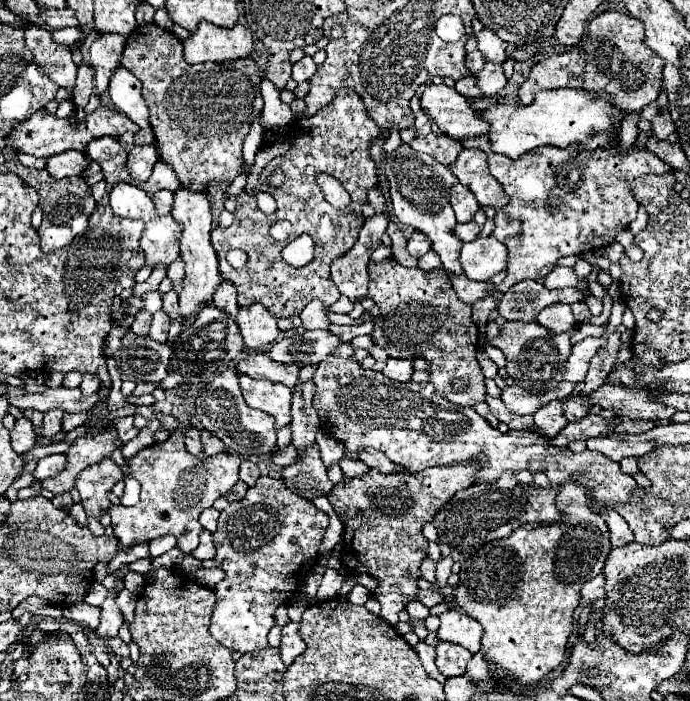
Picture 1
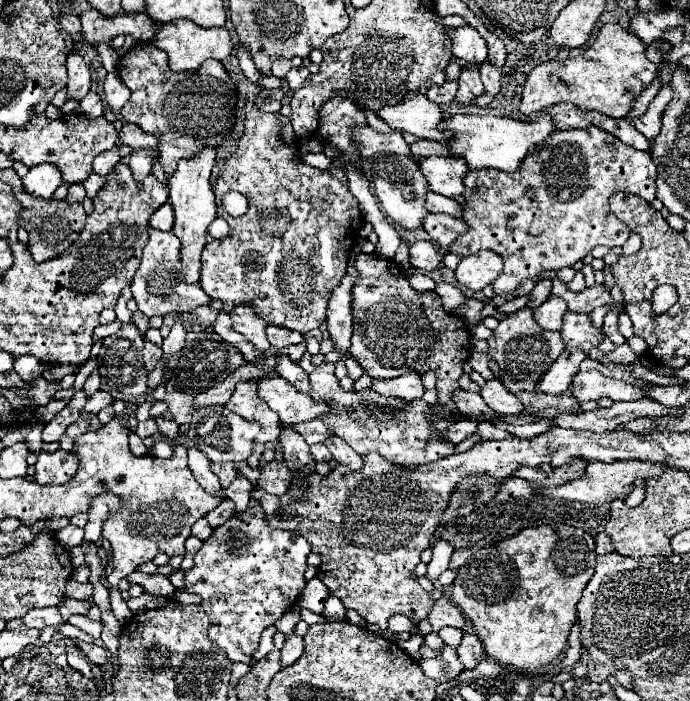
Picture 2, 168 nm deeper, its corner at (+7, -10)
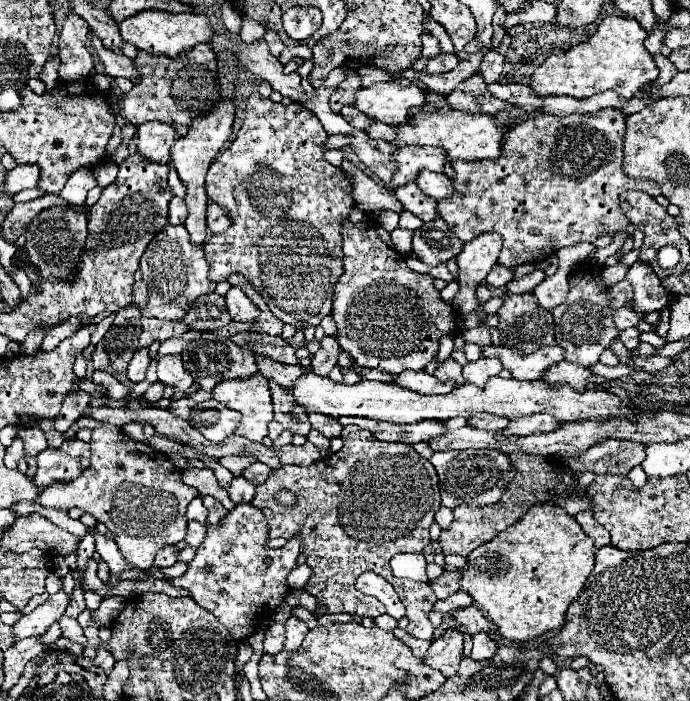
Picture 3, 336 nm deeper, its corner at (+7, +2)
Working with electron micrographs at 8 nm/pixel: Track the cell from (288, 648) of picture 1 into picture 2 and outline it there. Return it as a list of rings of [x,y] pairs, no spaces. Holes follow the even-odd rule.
[[[288,634],[286,642],[284,642],[284,648],[282,648],[282,666],[294,664],[302,656],[302,652],[304,652],[304,640],[302,640],[302,636]]]

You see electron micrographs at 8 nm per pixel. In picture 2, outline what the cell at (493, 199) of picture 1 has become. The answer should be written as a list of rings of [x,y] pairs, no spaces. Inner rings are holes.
[[[430,156],[418,160],[420,172],[426,176],[430,190],[442,196],[456,198],[464,192],[464,176],[468,172],[468,166],[462,158],[452,156]]]

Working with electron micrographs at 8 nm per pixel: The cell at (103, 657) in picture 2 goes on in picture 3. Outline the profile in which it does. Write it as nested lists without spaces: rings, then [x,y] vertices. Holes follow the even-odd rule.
[[[62,616],[62,618],[60,618],[60,628],[62,628],[62,632],[64,632],[64,638],[74,640],[76,644],[82,644],[82,646],[86,648],[86,636],[84,636],[80,624],[76,622],[76,618]]]

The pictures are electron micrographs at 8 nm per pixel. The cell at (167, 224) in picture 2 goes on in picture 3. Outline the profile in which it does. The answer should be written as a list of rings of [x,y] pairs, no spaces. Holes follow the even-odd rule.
[[[174,196],[168,204],[168,222],[170,224],[184,224],[184,218],[186,218],[186,206],[184,206],[184,200]]]

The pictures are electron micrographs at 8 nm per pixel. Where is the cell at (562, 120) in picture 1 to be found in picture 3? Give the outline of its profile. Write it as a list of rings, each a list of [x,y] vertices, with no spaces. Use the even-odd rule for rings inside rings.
[[[436,110],[436,112],[418,112],[414,114],[416,126],[410,122],[398,124],[396,146],[420,144],[420,146],[440,146],[446,150],[448,160],[484,160],[502,156],[504,134],[512,128],[510,124],[498,124],[490,114],[466,114],[460,110]]]

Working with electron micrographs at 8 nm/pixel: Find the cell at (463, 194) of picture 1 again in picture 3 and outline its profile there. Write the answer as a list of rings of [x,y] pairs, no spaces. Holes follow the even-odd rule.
[[[422,172],[422,176],[418,176],[416,184],[426,196],[430,196],[434,200],[450,198],[450,194],[454,192],[452,180],[444,174],[438,174],[438,172]]]

